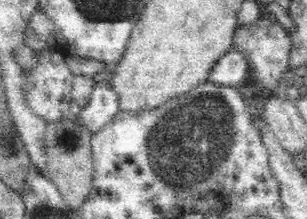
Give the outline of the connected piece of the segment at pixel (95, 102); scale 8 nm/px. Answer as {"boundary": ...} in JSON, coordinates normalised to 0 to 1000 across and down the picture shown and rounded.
{"boundary":[[[326,374],[300,406],[287,470],[267,489],[251,548],[267,548],[267,575],[296,607],[326,603],[381,525],[381,461],[352,411],[345,374]]]}

